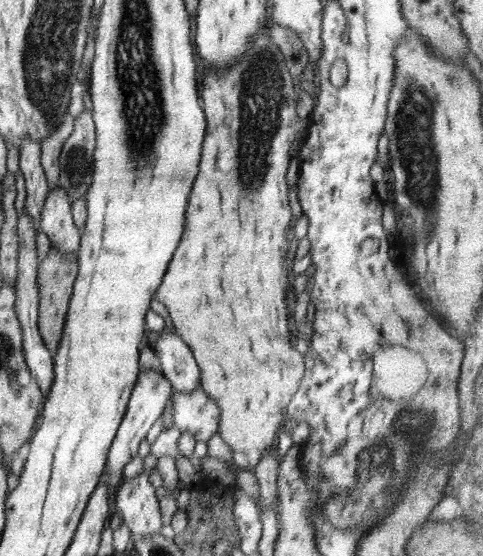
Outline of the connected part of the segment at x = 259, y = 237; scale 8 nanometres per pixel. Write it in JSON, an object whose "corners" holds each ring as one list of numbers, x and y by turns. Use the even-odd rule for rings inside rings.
{"corners":[[270,20,265,22,252,43,251,47,243,54,243,58,229,70,217,70,213,66,206,66,202,88,200,88,201,107,205,112,206,130,203,143,201,144,201,157,199,169,194,179,189,197,188,208,185,210,185,225,179,246,174,252,171,262,164,274,162,283,154,294,158,301,168,309,169,317,179,337,193,352,193,357,200,368,200,389,206,393,219,407,219,434,220,438,230,446,232,450,232,462,238,470,255,471,256,465,261,462,269,448,277,443,277,436,285,424,285,410,291,398,298,391,298,386,305,374,305,360,303,354,296,350,290,336,290,310,286,306,286,293,288,282,292,279,290,266,288,266,288,247,290,234,286,229,292,222,292,211,288,205,289,186,286,183,286,173,290,164,290,146,297,132,301,132,305,126,297,116,297,94,294,93,292,75,286,66,284,55,270,41,268,32]]}

